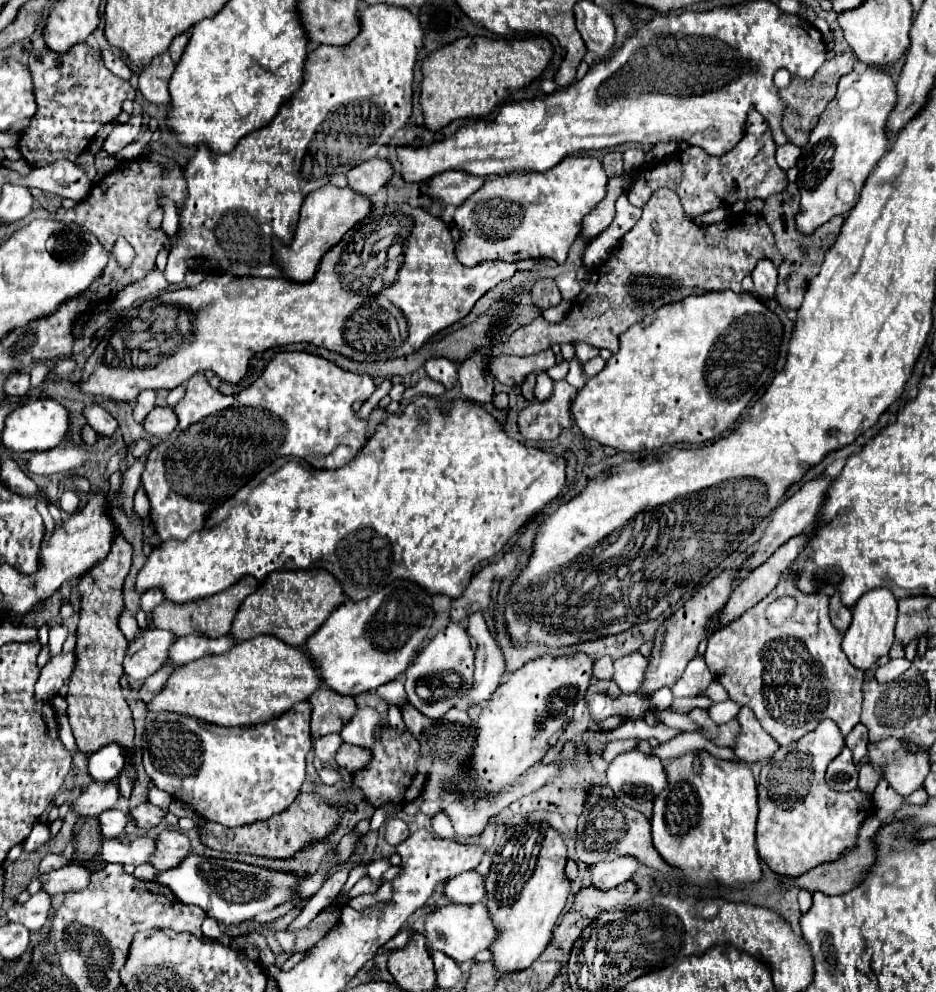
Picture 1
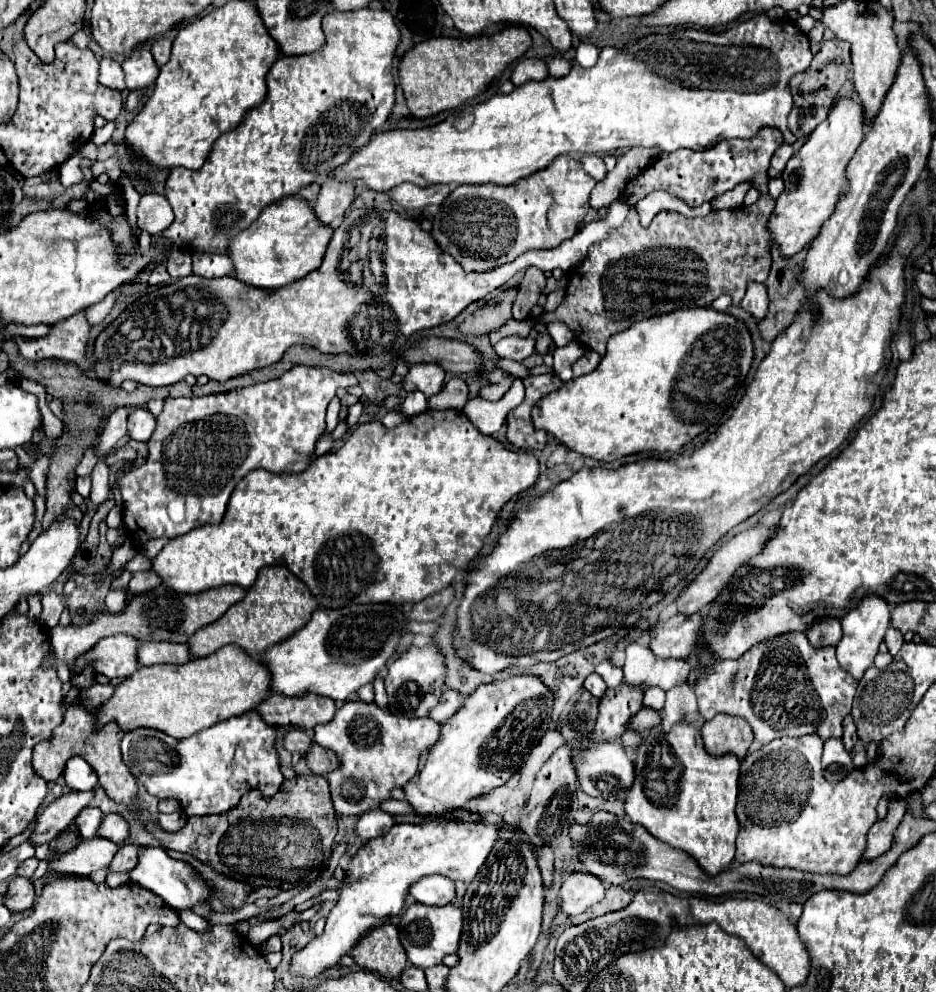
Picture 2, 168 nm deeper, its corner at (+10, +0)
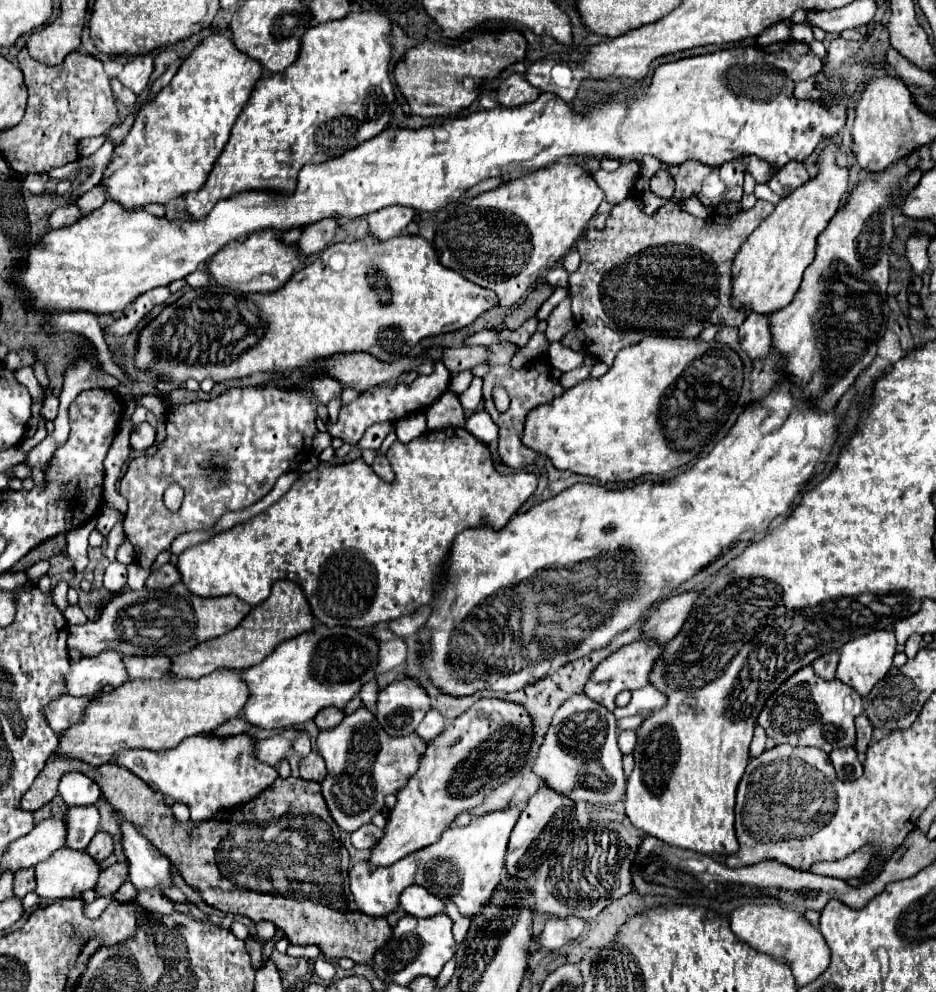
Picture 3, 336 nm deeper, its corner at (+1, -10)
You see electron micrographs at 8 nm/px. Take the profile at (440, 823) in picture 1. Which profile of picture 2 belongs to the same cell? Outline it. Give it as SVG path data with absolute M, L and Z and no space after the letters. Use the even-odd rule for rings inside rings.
M370 810L360 816L360 820L356 824L356 834L364 840L378 838L378 836L386 834L394 824L396 822L394 822L392 814L388 814L384 810Z

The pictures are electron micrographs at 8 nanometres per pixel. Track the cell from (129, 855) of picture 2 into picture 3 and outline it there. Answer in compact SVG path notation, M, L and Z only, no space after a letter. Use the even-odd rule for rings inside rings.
M117 862L101 870L101 876L95 884L95 894L97 896L111 896L117 892L117 888L127 880L127 864Z

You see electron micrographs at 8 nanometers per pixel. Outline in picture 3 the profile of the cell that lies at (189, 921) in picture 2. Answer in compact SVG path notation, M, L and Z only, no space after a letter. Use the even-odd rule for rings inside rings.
M137 890L137 898L135 904L139 904L141 908L147 908L151 912L173 912L175 904L163 896L163 892L159 890Z

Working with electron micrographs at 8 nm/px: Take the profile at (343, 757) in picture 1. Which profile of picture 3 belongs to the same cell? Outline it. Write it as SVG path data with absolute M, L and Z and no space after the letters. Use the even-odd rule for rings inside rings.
M311 752L309 756L301 758L301 762L299 762L299 776L303 780L311 780L311 782L321 782L327 776L325 762L321 760L321 756L317 752Z

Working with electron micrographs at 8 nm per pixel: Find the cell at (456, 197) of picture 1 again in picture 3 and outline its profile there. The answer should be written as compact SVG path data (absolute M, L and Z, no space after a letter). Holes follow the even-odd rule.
M391 206L379 212L373 212L371 216L365 218L369 224L369 236L377 240L395 238L403 234L405 226L413 220L413 216L415 216L415 210L407 206Z

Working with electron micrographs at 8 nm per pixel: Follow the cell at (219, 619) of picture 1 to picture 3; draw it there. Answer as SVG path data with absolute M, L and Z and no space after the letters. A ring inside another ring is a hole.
M183 582L165 590L125 590L115 594L95 620L81 626L69 626L67 646L77 648L83 656L97 656L103 650L133 656L177 656L191 650L197 642L233 630L249 610L251 606L237 596L201 598L189 592Z

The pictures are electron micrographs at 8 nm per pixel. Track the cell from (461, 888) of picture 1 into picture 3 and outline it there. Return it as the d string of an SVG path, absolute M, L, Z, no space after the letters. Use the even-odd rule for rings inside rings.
M409 886L399 896L399 906L411 916L427 918L427 916L435 916L435 914L443 912L445 902L439 900L437 896L429 894L423 886Z

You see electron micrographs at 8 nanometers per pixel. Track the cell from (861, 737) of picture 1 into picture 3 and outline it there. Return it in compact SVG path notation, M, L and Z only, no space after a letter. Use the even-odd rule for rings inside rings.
M861 714L855 718L855 726L857 726L857 752L865 752L867 746L869 746L869 740L871 740L871 734L873 734L873 726L871 722L867 722L867 716Z

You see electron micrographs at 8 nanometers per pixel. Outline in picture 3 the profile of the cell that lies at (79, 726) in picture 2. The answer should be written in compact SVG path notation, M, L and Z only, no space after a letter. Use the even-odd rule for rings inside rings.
M51 758L47 760L41 774L35 778L33 786L23 794L19 808L27 812L35 812L47 802L57 796L57 784L63 774L79 770L85 776L93 778L101 792L105 794L107 802L127 820L135 824L135 828L159 850L163 856L171 860L171 864L179 870L183 880L199 892L199 896L213 908L221 912L231 912L239 916L247 916L253 922L267 920L279 928L285 938L295 946L309 946L315 944L327 958L351 958L355 962L369 962L379 946L387 942L391 936L391 926L385 918L365 916L359 910L353 910L347 902L349 884L347 884L347 870L349 870L349 854L341 844L339 828L335 826L331 814L327 812L327 804L321 796L321 786L317 782L307 782L301 778L279 778L271 788L263 790L255 800L239 806L227 808L215 814L211 820L203 824L177 822L171 808L165 806L165 798L159 792L151 790L143 780L135 774L127 772L117 764L103 764L93 768L79 760L69 758Z

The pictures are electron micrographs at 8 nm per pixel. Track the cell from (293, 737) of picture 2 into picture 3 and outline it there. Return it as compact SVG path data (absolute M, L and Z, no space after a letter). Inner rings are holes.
M283 730L279 734L273 734L271 738L257 740L257 744L253 748L253 756L259 758L259 762L263 762L263 764L277 766L279 760L285 756L285 752L291 750L291 740L295 738L295 734L297 734L297 730Z

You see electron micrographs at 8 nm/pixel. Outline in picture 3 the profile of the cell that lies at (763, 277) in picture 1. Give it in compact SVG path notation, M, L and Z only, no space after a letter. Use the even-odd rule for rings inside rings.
M751 314L739 326L741 348L747 352L751 360L763 358L771 350L771 334L769 334L769 318L761 314Z

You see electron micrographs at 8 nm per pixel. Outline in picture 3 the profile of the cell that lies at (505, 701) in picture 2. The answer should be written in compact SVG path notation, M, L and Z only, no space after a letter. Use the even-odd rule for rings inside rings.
M483 698L459 718L451 720L435 740L427 742L419 770L395 794L397 804L387 814L383 838L371 848L371 870L391 866L407 854L437 842L457 814L479 806L493 788L513 776L513 768L501 768L503 756L515 752L517 746L529 748L531 738L531 718L521 704L513 702Z

